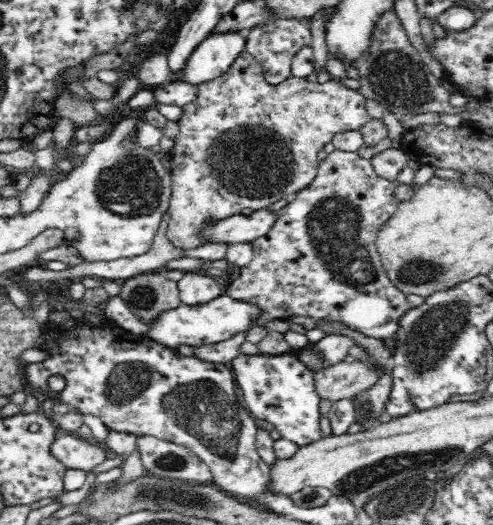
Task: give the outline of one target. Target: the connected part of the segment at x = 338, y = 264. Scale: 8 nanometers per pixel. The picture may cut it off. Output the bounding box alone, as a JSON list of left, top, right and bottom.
[195,149,409,365]

